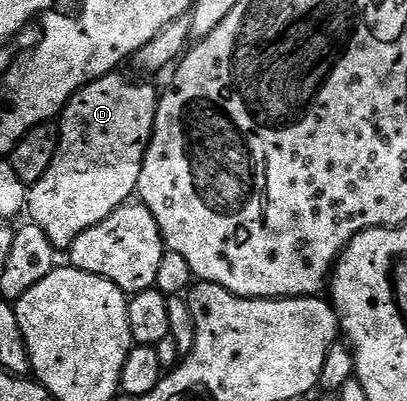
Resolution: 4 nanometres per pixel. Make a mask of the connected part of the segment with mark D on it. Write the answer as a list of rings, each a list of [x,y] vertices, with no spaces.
[[[122,71],[97,77],[70,96],[70,102],[62,110],[57,122],[59,135],[56,159],[52,159],[52,167],[48,167],[44,179],[29,186],[26,195],[25,212],[30,213],[29,220],[40,227],[44,235],[48,235],[54,250],[70,250],[72,243],[76,243],[76,239],[80,239],[88,227],[104,223],[108,215],[115,213],[137,194],[144,155],[154,130],[159,96],[159,90],[154,90],[150,85],[137,85],[132,78],[125,77]]]

